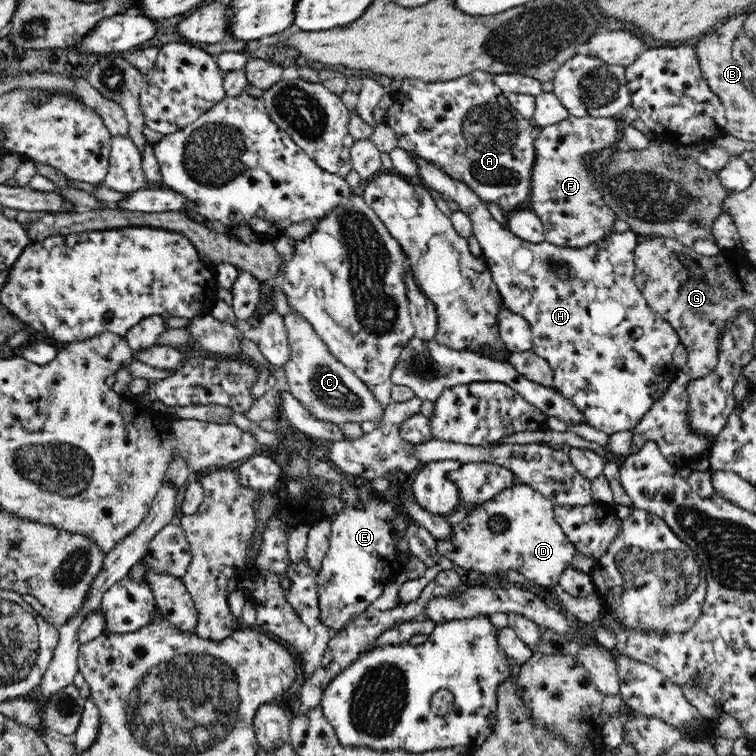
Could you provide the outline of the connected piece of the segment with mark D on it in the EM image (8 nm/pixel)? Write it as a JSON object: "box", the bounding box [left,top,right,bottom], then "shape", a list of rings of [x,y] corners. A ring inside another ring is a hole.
{"box":[437,484,578,587],"shape":[[[514,484],[499,492],[491,500],[475,507],[464,521],[453,526],[452,538],[437,540],[438,554],[451,560],[464,575],[476,572],[486,577],[504,579],[508,572],[514,571],[540,587],[556,585],[562,574],[571,568],[572,560],[578,553],[555,520],[555,506],[541,492],[532,489],[528,484]]]}

